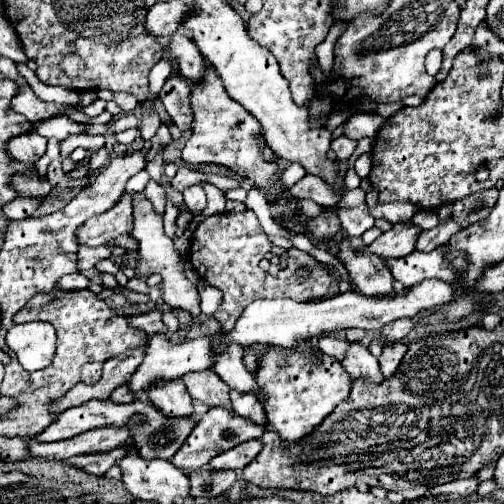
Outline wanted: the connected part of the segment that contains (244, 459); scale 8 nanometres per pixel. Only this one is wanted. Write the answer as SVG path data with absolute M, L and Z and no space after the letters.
M260 439L258 441L246 441L246 443L226 451L226 453L214 457L210 461L210 465L214 469L224 469L224 471L226 469L244 469L260 453L260 449L262 449L262 441Z

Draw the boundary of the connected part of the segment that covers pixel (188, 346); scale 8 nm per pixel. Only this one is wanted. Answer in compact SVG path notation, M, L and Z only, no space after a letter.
M154 335L150 339L148 345L148 353L144 357L142 367L138 367L138 371L128 379L128 387L134 395L138 395L138 391L146 391L148 387L156 385L158 381L172 381L172 379L180 379L186 373L192 371L204 371L204 369L212 369L214 363L214 351L212 351L212 339L208 335L196 337L192 341L184 341L178 345L172 345L168 341L166 335Z

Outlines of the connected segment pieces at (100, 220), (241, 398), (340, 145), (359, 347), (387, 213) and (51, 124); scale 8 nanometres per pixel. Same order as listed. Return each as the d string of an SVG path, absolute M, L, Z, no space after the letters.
M124 193L120 203L102 215L90 217L78 229L78 245L100 247L120 235L126 235L128 231L132 231L132 195Z
M230 391L230 401L232 401L232 409L238 415L252 419L254 423L260 423L260 425L266 423L264 405L260 403L260 399L256 395L242 395L238 391Z
M340 135L340 137L336 137L332 141L332 151L336 153L336 159L340 159L340 161L350 159L352 153L354 153L354 149L356 149L356 141L348 139L346 135Z
M350 343L344 359L340 361L342 367L350 373L352 379L364 377L374 383L382 383L382 371L378 367L378 359L362 345L362 343Z
M382 203L370 209L370 213L376 219L384 217L390 223L404 223L404 221L410 221L418 213L418 207L414 207L414 203Z
M54 117L54 119L48 119L48 121L42 121L38 125L32 125L34 133L40 133L42 137L50 139L50 137L56 137L58 141L74 135L74 133L84 133L86 131L86 125L84 123L74 123L72 119L68 117Z

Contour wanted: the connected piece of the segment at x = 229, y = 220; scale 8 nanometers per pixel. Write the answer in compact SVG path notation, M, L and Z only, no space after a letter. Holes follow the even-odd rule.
M252 211L244 213L220 213L206 217L192 235L190 245L190 263L198 271L206 283L220 289L224 299L220 307L216 309L214 317L220 321L222 331L230 331L232 325L238 321L238 313L246 309L246 305L255 299L289 298L294 301L314 301L322 299L328 293L330 287L330 273L328 269L318 263L314 257L306 253L298 253L294 249L288 249L280 259L280 265L266 267L262 261L268 259L272 253L272 243L268 241L266 233L262 231L256 215ZM300 269L306 269L310 277L306 281L300 281L296 273Z

